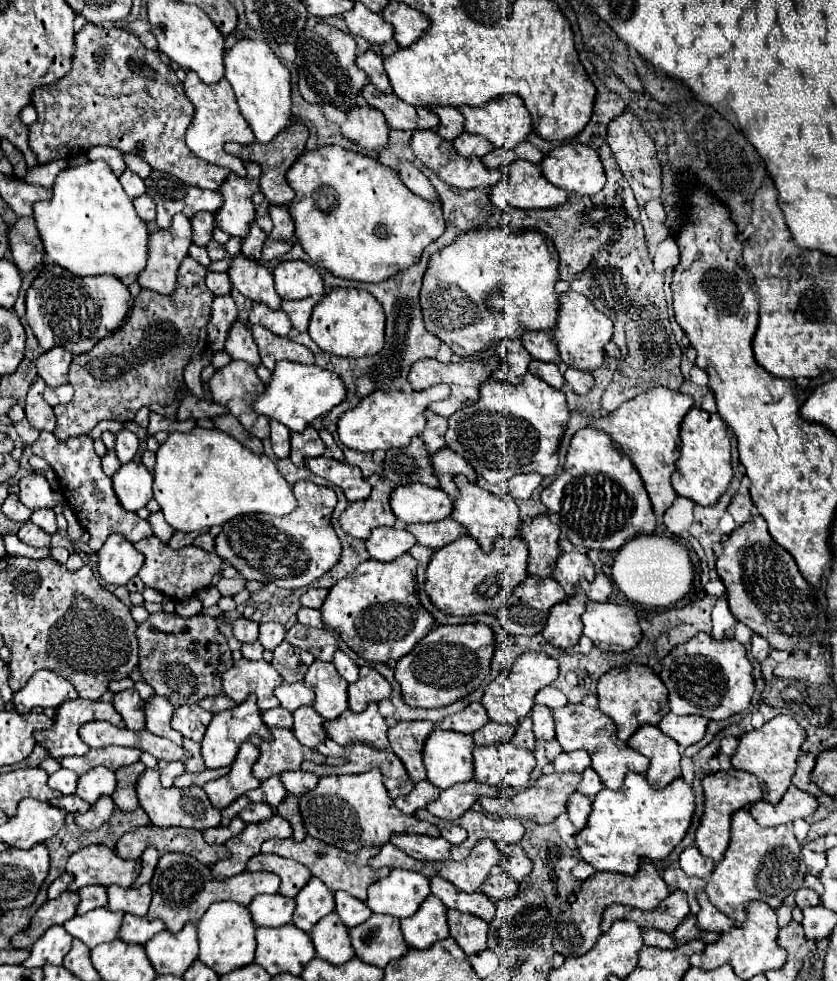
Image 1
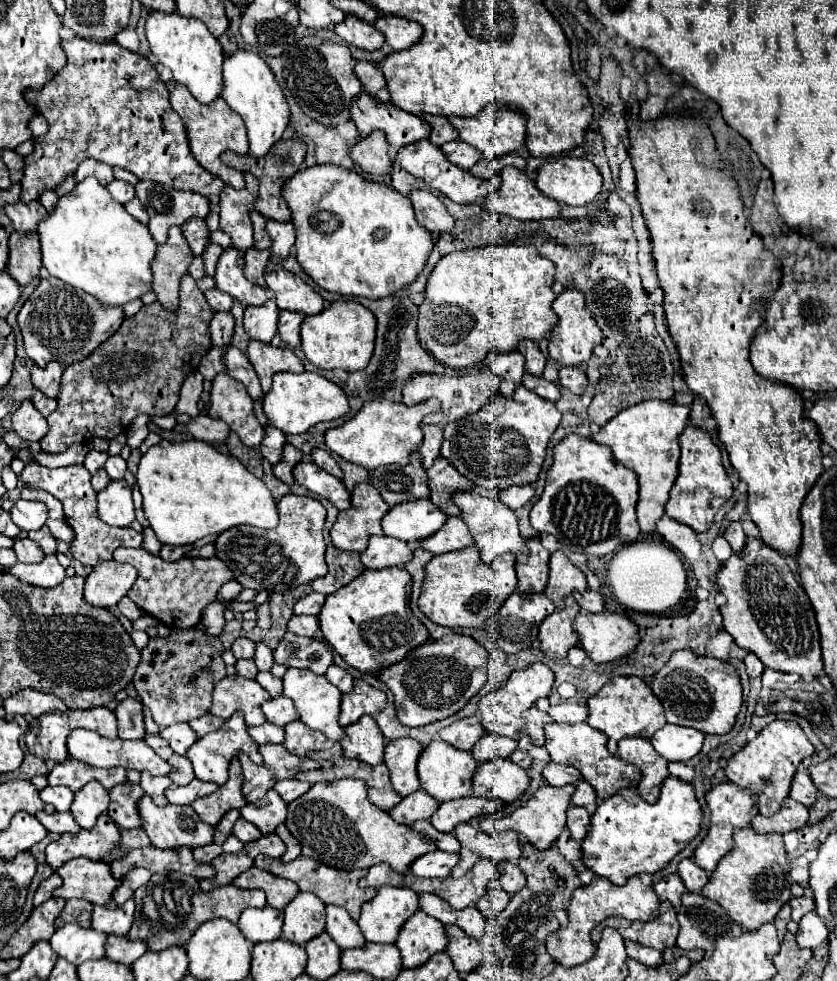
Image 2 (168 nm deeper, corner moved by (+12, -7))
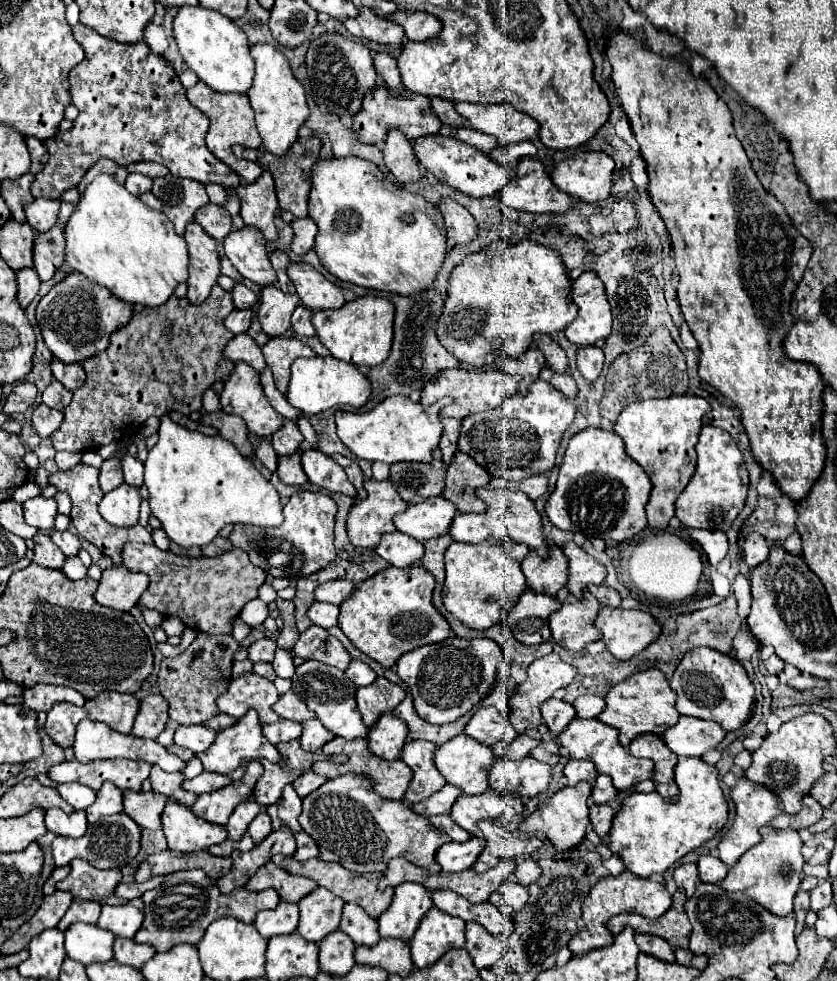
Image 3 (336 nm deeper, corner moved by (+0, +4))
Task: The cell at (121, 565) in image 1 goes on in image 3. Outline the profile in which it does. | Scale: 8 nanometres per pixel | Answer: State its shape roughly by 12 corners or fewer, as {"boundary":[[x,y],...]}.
{"boundary":[[112,565],[102,571],[96,601],[130,611],[148,575]]}

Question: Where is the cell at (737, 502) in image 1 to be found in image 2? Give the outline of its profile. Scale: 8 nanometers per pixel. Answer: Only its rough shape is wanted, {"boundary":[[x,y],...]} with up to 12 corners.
{"boundary":[[740,522],[724,532],[736,554],[744,552],[746,534]]}

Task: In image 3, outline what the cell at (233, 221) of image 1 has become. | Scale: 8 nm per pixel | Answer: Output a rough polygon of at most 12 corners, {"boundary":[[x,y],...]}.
{"boundary":[[262,171],[236,195],[244,225],[276,241],[278,201],[272,175]]}

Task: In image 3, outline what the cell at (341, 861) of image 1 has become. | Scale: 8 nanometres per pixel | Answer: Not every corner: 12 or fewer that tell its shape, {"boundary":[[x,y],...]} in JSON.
{"boundary":[[318,857],[272,861],[316,881],[372,919],[390,905],[394,889],[380,891],[376,873],[356,873]]}

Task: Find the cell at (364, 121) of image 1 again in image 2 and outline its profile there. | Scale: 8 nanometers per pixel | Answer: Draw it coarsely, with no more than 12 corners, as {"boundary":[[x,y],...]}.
{"boundary":[[382,132],[362,138],[352,160],[370,176],[392,174]]}

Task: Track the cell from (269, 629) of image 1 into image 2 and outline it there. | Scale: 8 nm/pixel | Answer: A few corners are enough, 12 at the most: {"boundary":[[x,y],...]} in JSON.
{"boundary":[[266,644],[256,646],[254,662],[260,672],[274,666],[272,650]]}

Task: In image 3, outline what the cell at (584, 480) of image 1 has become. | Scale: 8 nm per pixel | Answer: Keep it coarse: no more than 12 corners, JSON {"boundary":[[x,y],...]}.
{"boundary":[[612,431],[568,443],[546,515],[588,539],[648,525],[652,483]]}

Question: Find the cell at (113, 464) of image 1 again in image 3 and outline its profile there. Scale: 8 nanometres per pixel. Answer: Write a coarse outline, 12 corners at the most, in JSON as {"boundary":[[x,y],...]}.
{"boundary":[[106,459],[100,467],[104,493],[122,483],[120,461]]}

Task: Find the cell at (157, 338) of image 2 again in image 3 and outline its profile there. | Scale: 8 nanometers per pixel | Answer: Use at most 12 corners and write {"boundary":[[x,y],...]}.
{"boundary":[[172,295],[82,363],[56,451],[202,409],[232,297]]}

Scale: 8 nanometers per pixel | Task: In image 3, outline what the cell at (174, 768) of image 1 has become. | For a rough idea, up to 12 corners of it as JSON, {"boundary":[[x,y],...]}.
{"boundary":[[152,765],[152,791],[174,797],[188,807],[194,793],[182,789],[182,773]]}

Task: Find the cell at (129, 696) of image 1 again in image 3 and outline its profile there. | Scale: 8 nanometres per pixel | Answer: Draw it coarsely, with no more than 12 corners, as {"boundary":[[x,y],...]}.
{"boundary":[[150,693],[140,701],[132,735],[156,739],[168,719],[168,703]]}

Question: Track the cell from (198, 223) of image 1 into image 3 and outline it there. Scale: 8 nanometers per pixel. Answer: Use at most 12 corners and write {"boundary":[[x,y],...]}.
{"boundary":[[212,203],[194,221],[218,243],[232,231],[232,217]]}

